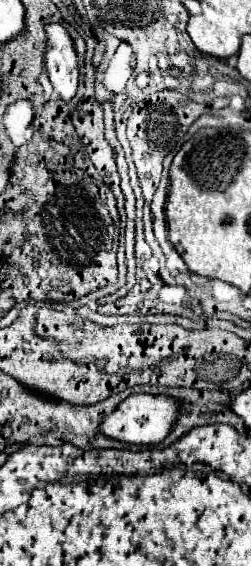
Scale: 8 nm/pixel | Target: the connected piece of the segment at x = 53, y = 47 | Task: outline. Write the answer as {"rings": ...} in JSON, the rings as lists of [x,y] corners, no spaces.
{"rings":[[[62,24],[46,26],[48,46],[46,46],[46,72],[62,100],[70,100],[78,88],[78,58],[72,38],[66,34]]]}

